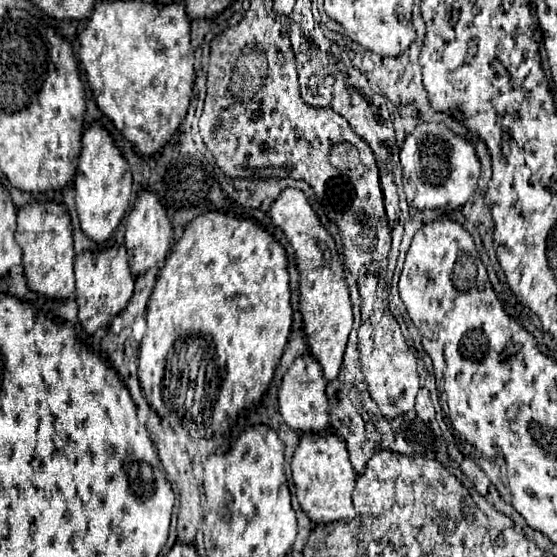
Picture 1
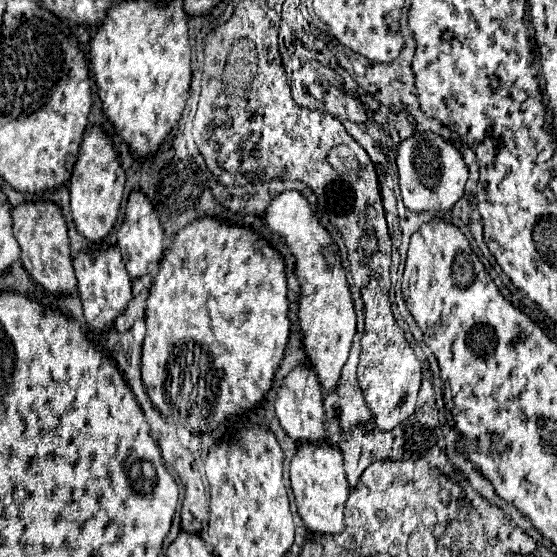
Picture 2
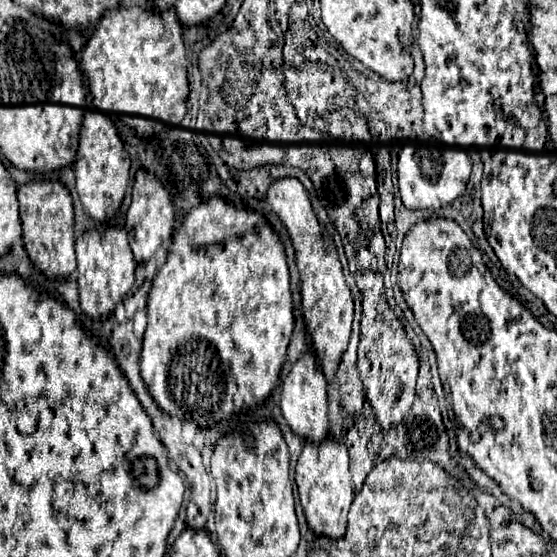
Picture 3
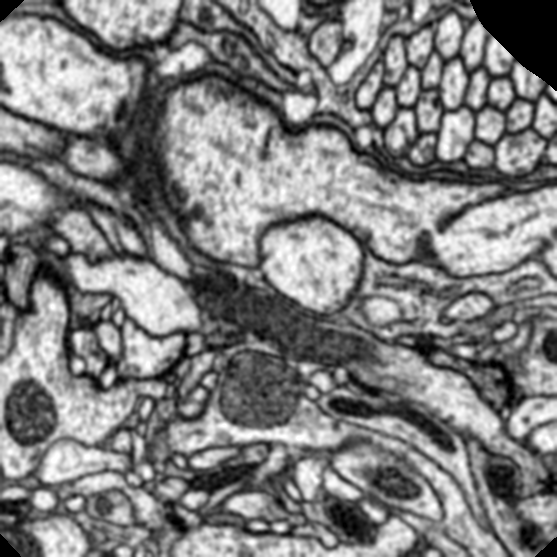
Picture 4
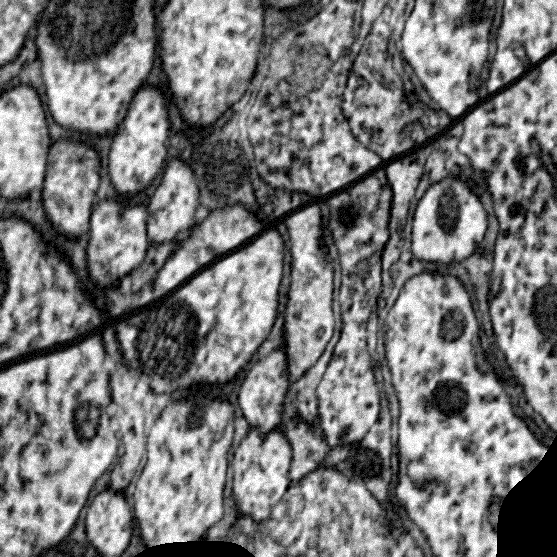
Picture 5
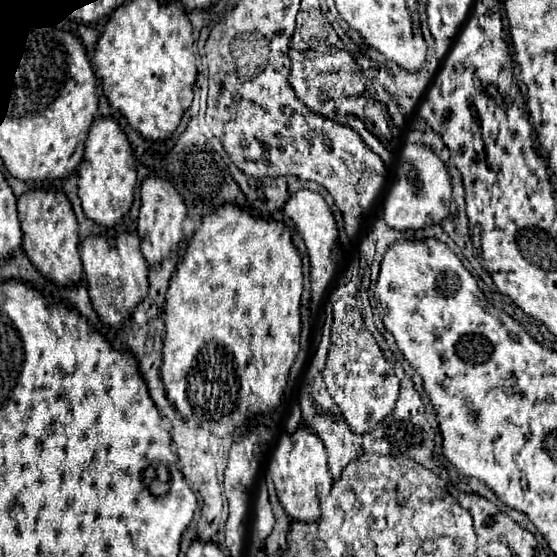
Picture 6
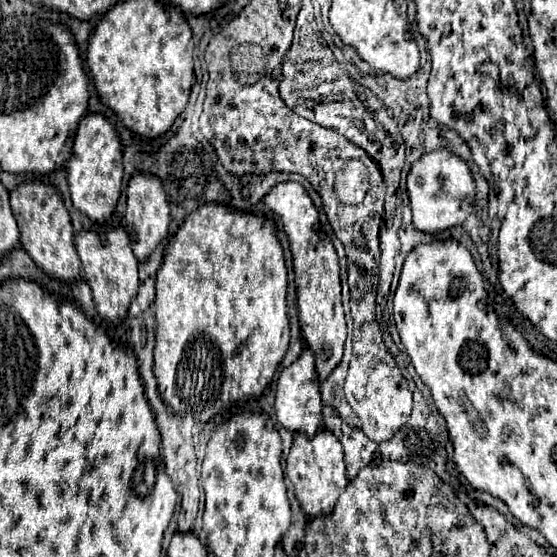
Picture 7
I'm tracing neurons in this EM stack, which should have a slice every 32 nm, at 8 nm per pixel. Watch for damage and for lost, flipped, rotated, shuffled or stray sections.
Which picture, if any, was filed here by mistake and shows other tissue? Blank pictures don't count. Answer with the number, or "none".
4

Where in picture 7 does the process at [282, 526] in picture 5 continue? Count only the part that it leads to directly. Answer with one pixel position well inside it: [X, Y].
[400, 533]

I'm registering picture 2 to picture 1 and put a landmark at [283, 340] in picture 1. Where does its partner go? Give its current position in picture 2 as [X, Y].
[281, 353]

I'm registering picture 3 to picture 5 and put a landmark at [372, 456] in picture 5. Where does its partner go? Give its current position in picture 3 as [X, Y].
[425, 426]

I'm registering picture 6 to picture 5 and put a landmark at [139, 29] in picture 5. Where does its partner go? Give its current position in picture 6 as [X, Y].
[77, 76]

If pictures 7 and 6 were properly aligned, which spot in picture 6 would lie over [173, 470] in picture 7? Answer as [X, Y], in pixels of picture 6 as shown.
[191, 475]

